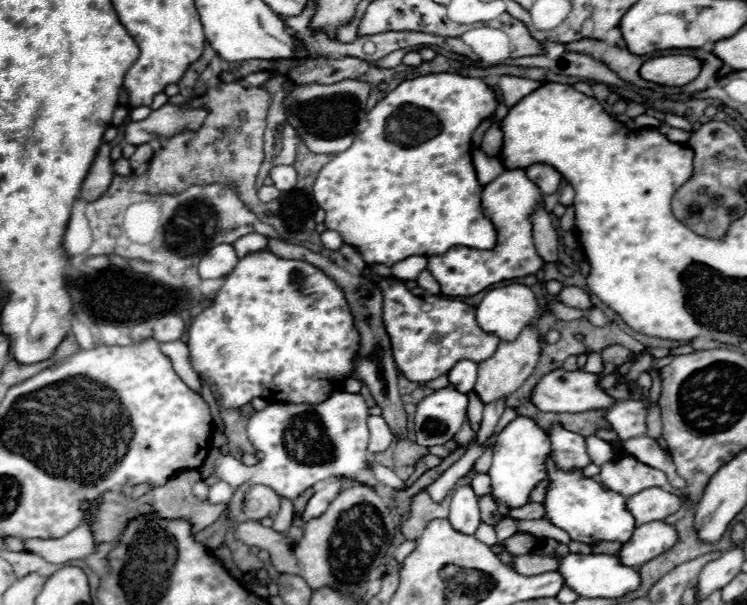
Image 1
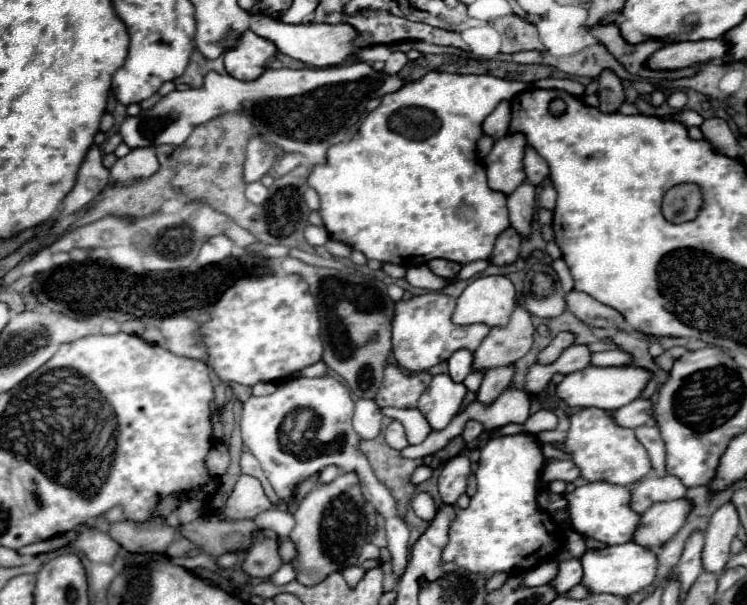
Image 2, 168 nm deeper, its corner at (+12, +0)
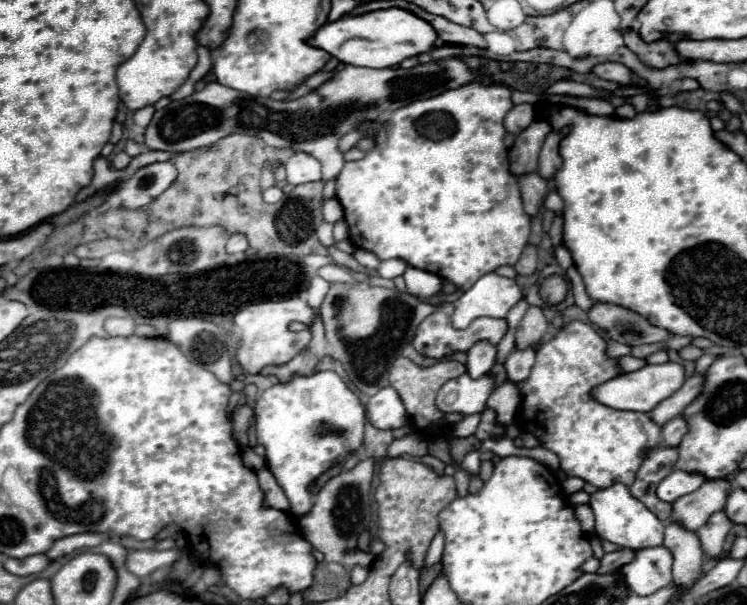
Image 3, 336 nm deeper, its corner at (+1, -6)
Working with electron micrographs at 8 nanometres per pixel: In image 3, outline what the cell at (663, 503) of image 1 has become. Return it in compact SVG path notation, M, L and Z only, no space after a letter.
M673 471L671 475L667 475L659 487L657 487L657 495L659 499L667 501L667 503L673 503L675 499L691 493L691 491L697 491L701 485L705 483L705 477L703 475L691 475L691 473L685 473L685 471Z

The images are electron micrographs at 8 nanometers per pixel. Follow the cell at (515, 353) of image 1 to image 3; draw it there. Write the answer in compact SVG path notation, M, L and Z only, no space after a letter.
M529 307L515 333L515 347L535 347L547 331L547 319L539 307Z

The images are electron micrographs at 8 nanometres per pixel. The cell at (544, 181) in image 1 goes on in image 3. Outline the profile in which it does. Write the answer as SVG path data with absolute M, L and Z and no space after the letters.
M565 131L559 133L549 133L543 147L541 147L541 155L539 155L539 175L543 175L543 179L551 179L555 177L555 173L561 167L561 157L559 157L559 139L561 135L565 135Z

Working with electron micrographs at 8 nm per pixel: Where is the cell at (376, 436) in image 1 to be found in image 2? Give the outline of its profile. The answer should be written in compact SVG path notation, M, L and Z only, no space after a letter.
M358 399L354 409L354 429L362 439L372 439L380 433L382 411L374 399Z

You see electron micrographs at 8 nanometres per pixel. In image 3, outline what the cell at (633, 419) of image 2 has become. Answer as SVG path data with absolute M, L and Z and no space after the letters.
M703 375L689 377L679 391L675 391L671 397L661 401L653 411L649 411L651 421L657 423L657 425L665 425L669 419L681 415L683 409L699 395L701 385L703 385Z

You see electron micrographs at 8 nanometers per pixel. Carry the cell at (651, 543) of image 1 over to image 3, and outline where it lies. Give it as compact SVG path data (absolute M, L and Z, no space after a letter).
M725 479L705 481L697 491L679 497L673 503L671 519L675 519L675 523L683 523L687 531L697 531L713 513L725 507L729 491L731 483Z

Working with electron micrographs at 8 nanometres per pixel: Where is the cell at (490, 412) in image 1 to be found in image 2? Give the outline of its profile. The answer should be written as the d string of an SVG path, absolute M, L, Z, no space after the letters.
M504 365L504 367L494 367L488 369L488 373L484 375L484 381L478 389L478 401L482 403L492 403L512 381L516 373L514 365Z

